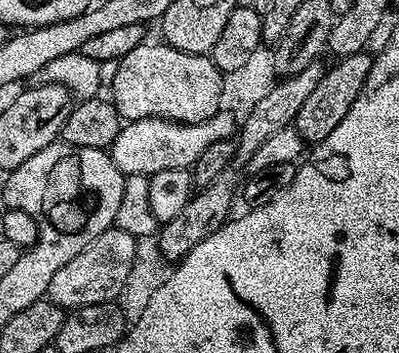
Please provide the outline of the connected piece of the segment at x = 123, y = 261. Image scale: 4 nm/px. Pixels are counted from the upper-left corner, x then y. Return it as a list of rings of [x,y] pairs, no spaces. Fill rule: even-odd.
[[[116,226],[109,227],[106,233],[102,233],[78,257],[66,261],[54,278],[50,281],[50,289],[47,298],[65,309],[75,309],[94,305],[95,303],[111,303],[117,298],[122,285],[130,274],[131,266],[135,263],[136,247],[138,240]]]

